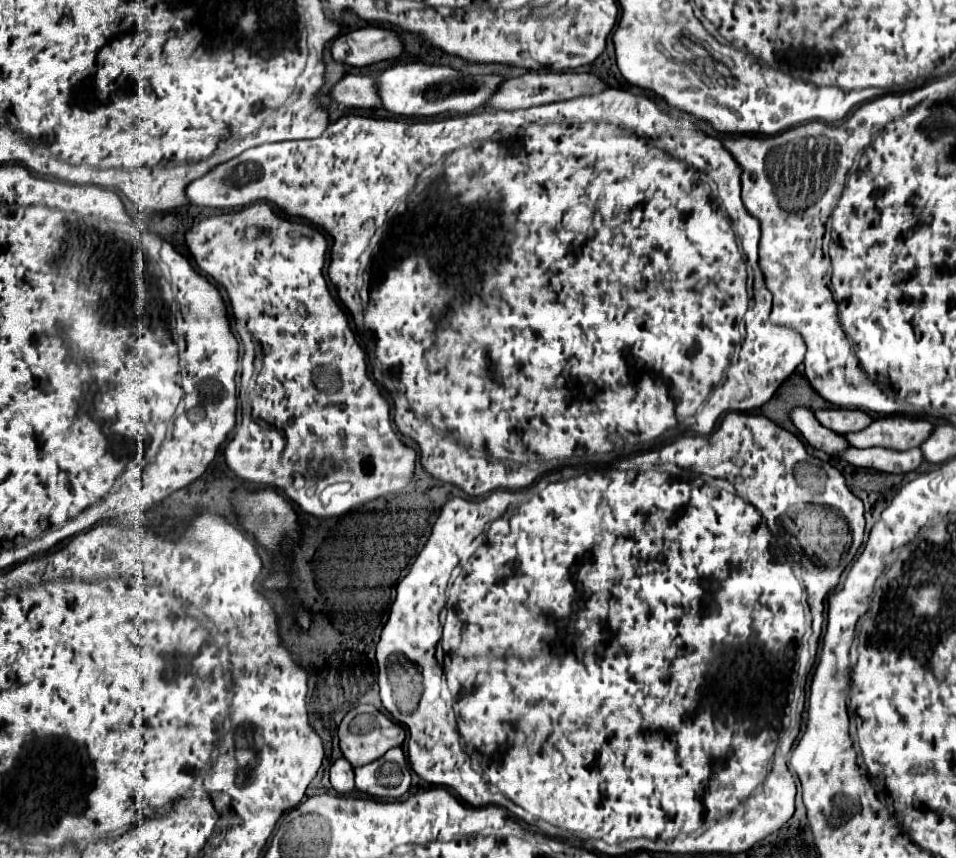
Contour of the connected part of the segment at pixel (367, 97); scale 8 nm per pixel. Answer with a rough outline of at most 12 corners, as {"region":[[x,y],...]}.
{"region":[[348,75],[330,89],[344,107],[378,107],[374,79]]}

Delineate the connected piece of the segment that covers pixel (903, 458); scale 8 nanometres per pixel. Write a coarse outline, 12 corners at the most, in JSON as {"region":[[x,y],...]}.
{"region":[[884,447],[836,453],[856,467],[908,473],[922,463],[920,449]]}

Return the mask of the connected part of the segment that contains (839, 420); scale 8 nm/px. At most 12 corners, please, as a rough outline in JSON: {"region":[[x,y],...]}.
{"region":[[816,409],[834,433],[860,431],[872,417],[850,409]]}

